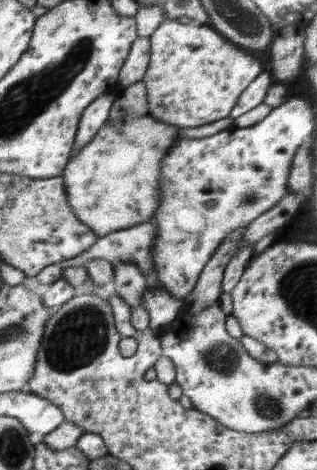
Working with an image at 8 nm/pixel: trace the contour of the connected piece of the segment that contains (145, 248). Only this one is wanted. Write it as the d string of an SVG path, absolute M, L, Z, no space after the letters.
M152 221L139 223L138 225L133 225L128 227L128 229L122 229L120 231L114 231L102 239L98 239L92 247L89 247L86 251L82 252L80 255L72 259L62 260L59 264L66 269L68 267L84 267L86 268L89 265L91 259L107 259L111 264L117 263L119 259L123 261L133 261L135 265L138 266L138 269L142 271L144 277L146 278L147 287L153 287L153 289L159 289L163 287L162 282L157 278L158 272L154 269L153 259L151 256L151 249L153 248L154 243L154 234L156 234L156 226Z

